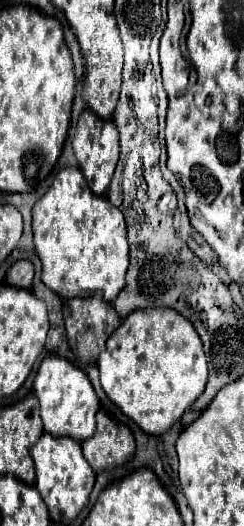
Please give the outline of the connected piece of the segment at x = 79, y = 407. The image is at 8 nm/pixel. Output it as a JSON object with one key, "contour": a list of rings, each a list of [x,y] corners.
{"contour":[[[47,356],[33,382],[35,396],[39,400],[39,410],[47,434],[69,436],[73,440],[87,440],[95,432],[95,414],[99,410],[99,398],[83,370],[73,366],[61,356]]]}

